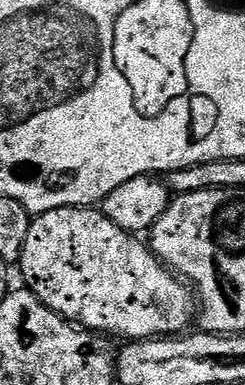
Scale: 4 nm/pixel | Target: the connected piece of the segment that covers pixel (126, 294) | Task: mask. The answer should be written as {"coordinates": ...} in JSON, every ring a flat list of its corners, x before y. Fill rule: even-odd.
{"coordinates":[[63,206,62,208,58,208,57,210,51,210,50,212,46,212,45,214,37,214,35,217,33,217,32,220,32,227,30,228,30,236,26,236,26,248,22,252,22,256,20,257,19,263,18,263,18,269,21,270,22,273,24,273,24,282,23,285,27,287,27,289,32,291,32,295,34,295,38,301,43,306,49,306,50,309,52,309,55,314,59,314,61,318,68,319,69,322,85,329,85,330,94,330,97,331,105,336,113,336,112,334,117,334,118,337,124,338,120,340,143,340,146,338,162,338,165,336,180,336,185,333,189,329,188,326,191,324,193,325,194,322,194,294,191,289,173,271,169,270,167,266,164,265,163,262,160,261,159,258,156,257,155,254,152,253,151,249,147,245,144,246,142,243,140,243,141,239,137,237,135,234,129,234,127,230,123,230,122,228,118,228,118,224,114,224,111,222,109,218,104,215,103,212,101,212,99,209,96,208,85,208,83,206]]}

